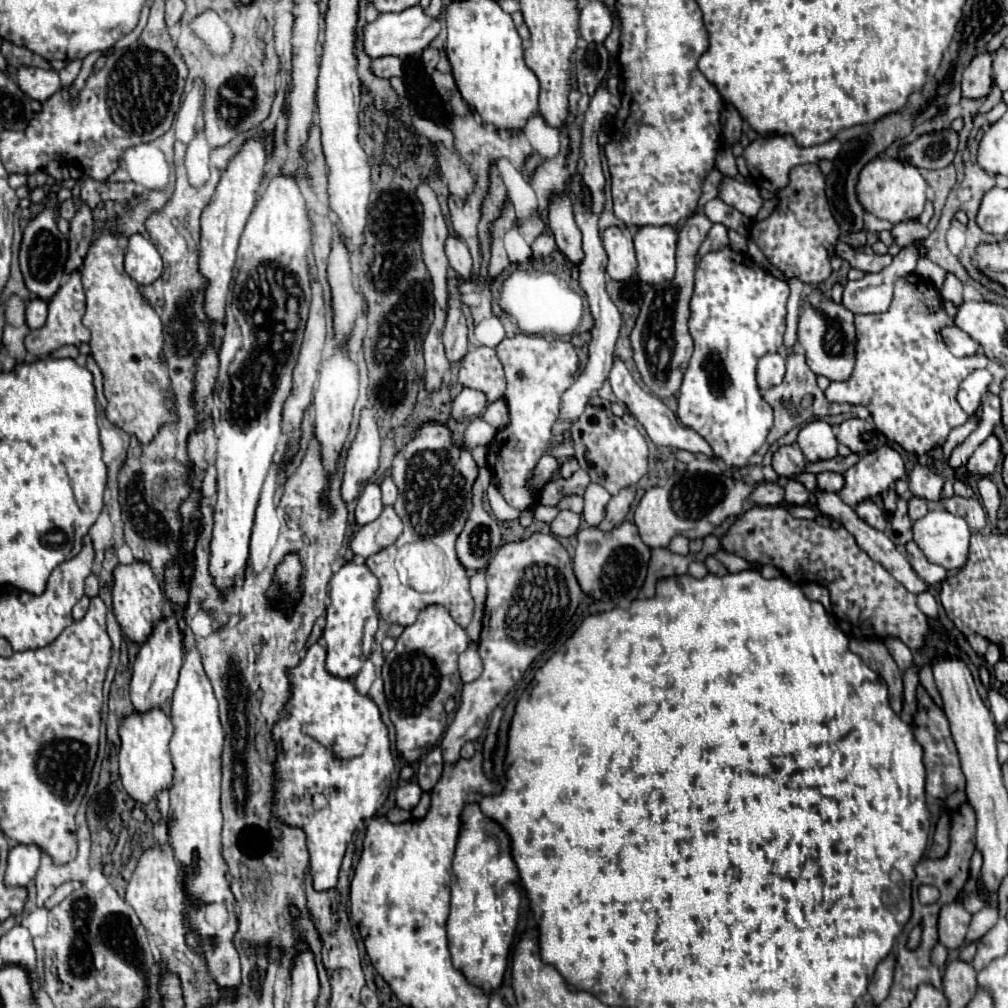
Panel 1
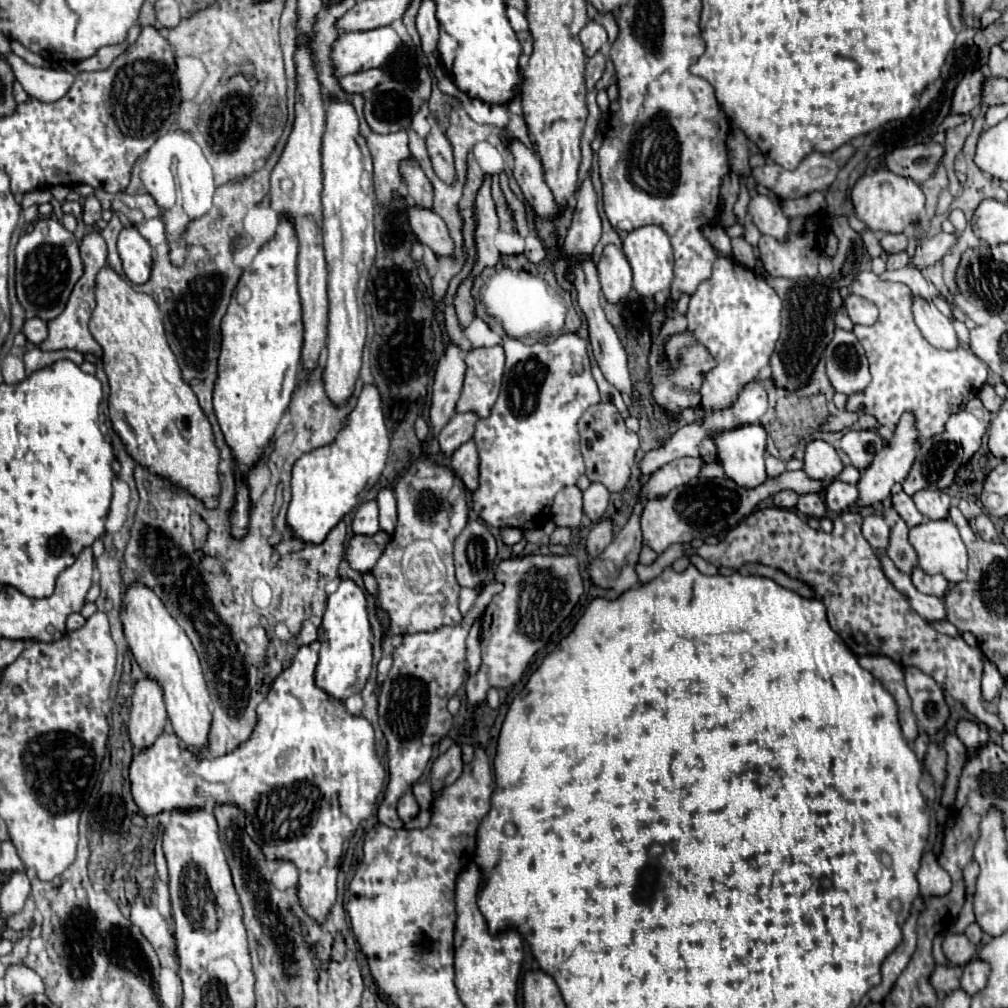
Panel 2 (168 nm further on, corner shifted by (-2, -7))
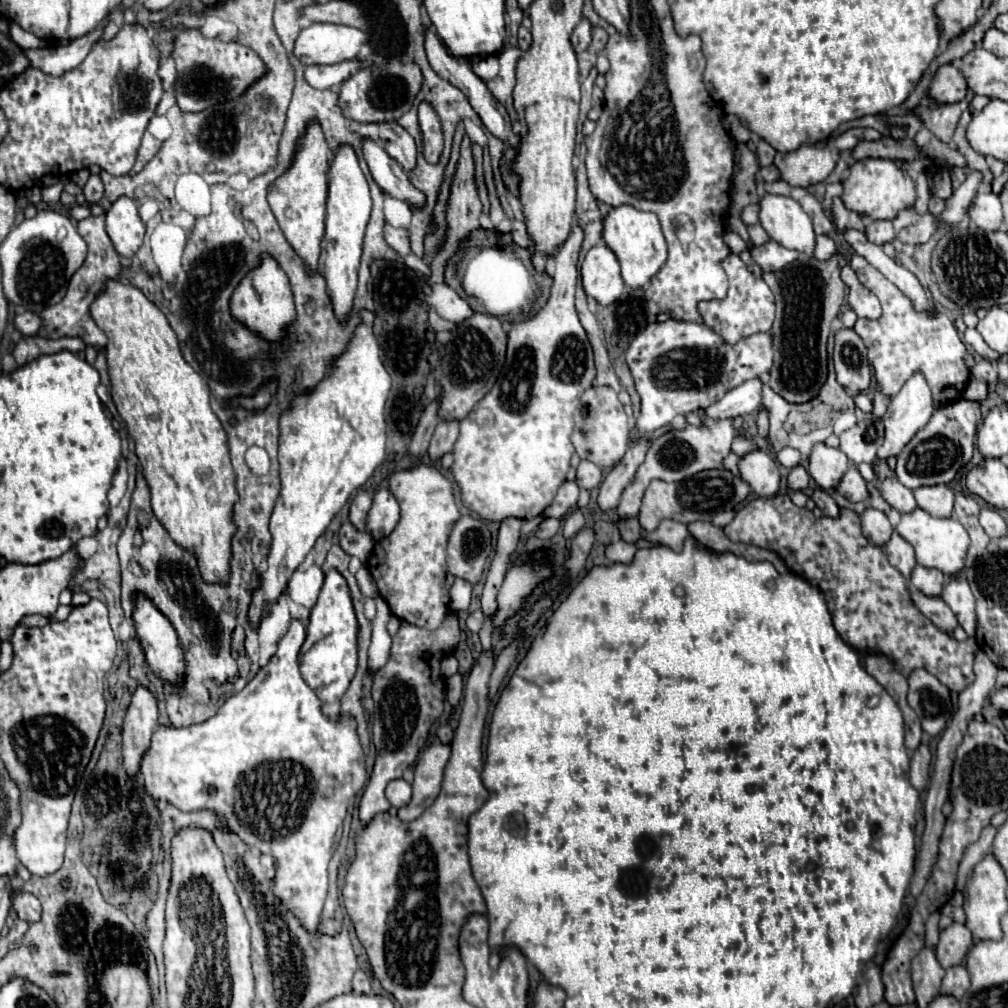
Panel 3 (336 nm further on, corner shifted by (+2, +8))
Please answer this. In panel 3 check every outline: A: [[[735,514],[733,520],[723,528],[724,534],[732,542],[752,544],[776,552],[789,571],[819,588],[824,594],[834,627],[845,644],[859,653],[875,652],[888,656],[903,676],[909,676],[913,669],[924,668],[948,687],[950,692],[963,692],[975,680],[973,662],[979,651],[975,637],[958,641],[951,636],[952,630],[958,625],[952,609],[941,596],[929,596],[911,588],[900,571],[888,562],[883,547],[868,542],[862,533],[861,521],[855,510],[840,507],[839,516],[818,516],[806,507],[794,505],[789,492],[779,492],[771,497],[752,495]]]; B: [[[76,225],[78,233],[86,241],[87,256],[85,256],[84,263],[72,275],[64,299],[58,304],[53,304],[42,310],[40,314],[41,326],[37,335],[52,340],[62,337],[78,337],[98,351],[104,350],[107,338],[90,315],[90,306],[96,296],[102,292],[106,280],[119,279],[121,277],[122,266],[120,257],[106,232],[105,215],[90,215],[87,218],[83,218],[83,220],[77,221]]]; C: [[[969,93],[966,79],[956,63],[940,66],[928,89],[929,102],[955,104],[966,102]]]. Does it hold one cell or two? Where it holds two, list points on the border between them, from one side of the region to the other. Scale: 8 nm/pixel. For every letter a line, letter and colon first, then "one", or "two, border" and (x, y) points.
A: two, border (910, 587), (911, 601), (938, 627), (950, 634)
B: one
C: one

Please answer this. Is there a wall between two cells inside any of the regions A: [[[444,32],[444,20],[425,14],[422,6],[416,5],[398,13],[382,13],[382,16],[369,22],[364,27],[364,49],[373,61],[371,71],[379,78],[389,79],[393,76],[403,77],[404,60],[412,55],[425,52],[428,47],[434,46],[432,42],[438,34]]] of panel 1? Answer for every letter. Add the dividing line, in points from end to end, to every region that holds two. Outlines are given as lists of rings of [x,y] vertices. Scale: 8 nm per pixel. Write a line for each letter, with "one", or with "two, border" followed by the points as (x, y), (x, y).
A: two, border (373, 59), (391, 54), (403, 60)

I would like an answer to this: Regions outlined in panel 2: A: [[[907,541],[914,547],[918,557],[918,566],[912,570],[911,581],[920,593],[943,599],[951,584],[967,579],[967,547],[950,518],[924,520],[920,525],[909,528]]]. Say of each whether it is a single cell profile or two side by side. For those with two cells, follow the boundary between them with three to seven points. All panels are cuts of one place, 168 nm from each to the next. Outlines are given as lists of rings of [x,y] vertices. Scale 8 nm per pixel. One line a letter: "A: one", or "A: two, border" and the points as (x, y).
A: two, border (917, 566), (929, 574), (940, 573), (950, 584)

